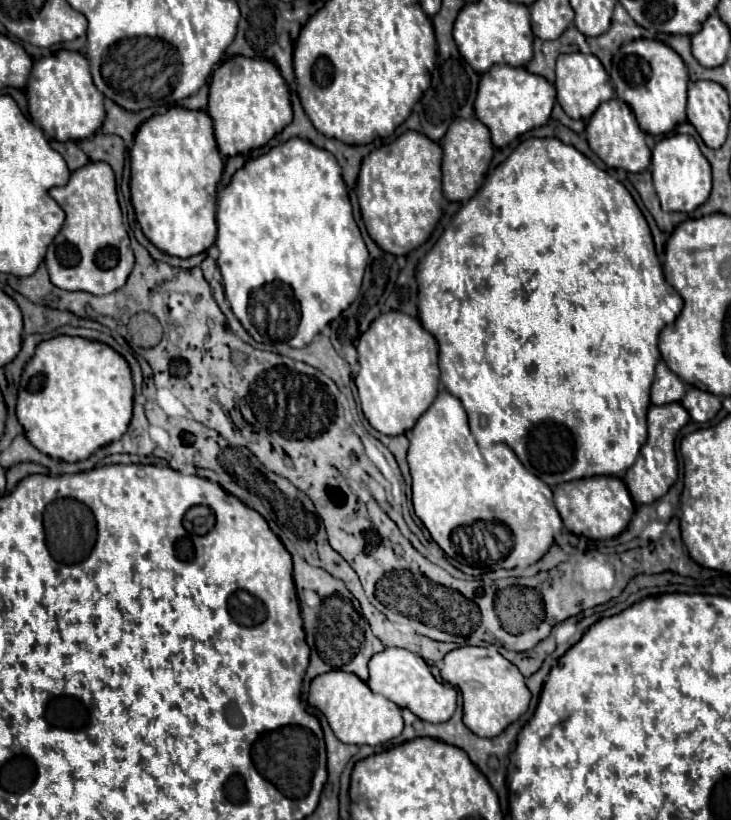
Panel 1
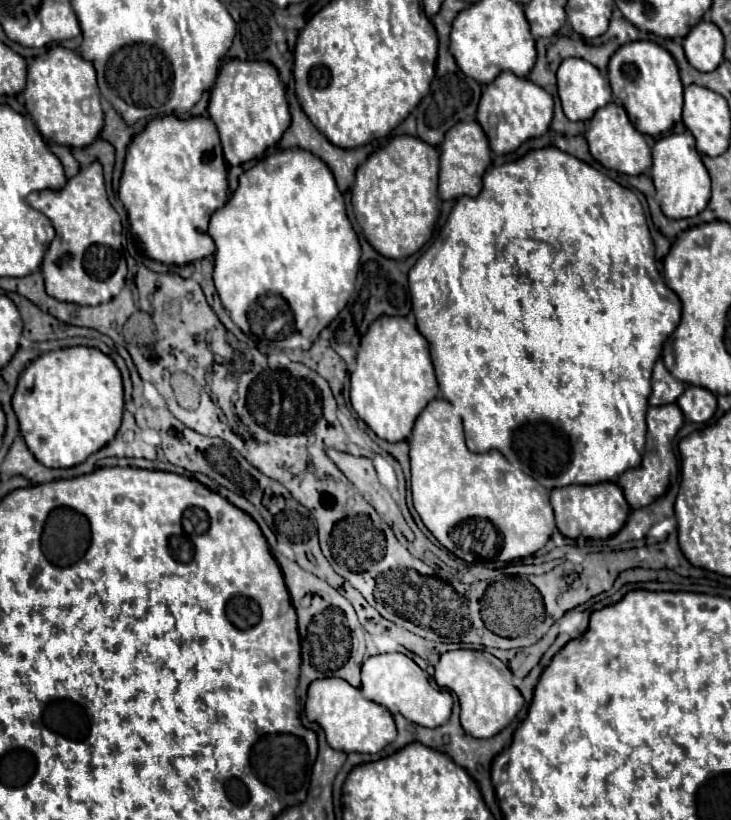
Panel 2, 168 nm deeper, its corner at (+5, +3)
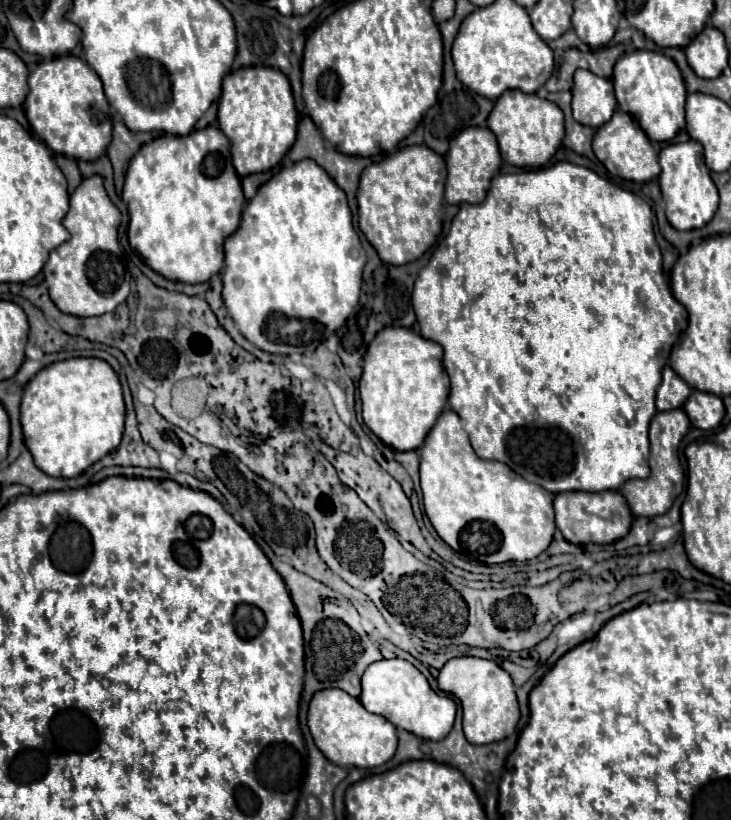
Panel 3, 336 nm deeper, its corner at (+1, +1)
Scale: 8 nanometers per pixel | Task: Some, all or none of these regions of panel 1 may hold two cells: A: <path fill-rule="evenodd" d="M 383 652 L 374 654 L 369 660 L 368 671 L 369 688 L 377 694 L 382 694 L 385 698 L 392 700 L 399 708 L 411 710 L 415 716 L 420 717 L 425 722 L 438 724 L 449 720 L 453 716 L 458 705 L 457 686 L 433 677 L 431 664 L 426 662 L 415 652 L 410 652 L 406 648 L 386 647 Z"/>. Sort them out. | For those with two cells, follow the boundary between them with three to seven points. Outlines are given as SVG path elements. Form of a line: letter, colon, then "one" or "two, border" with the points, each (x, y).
A: one

